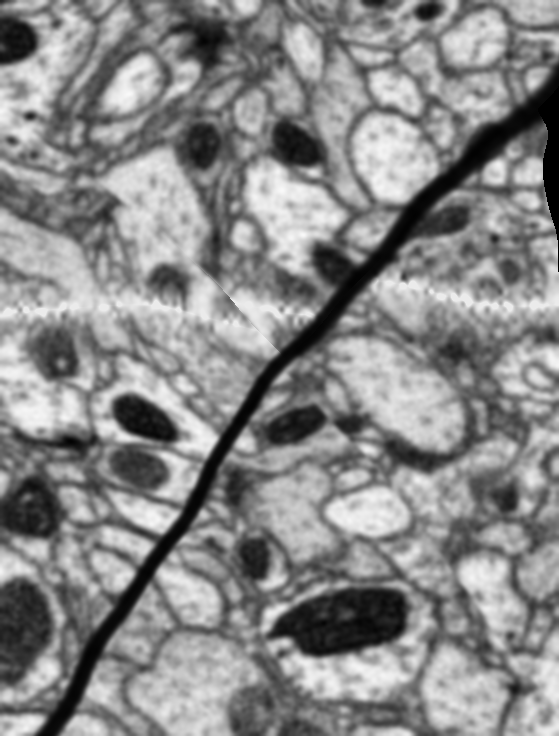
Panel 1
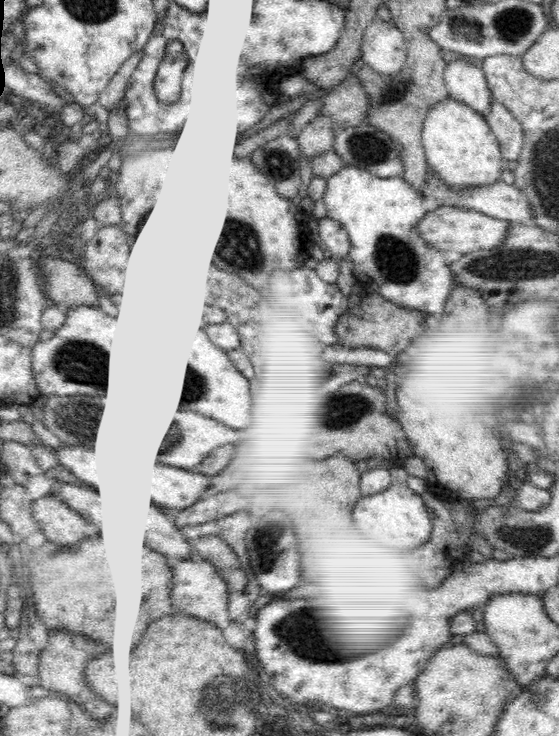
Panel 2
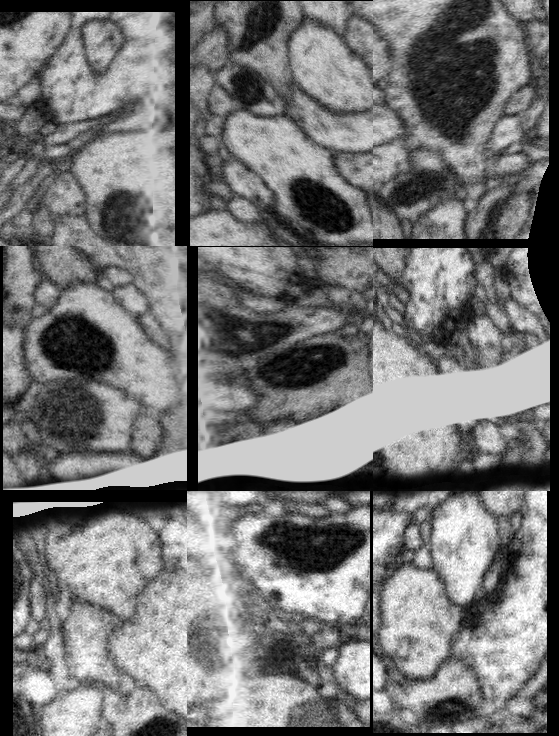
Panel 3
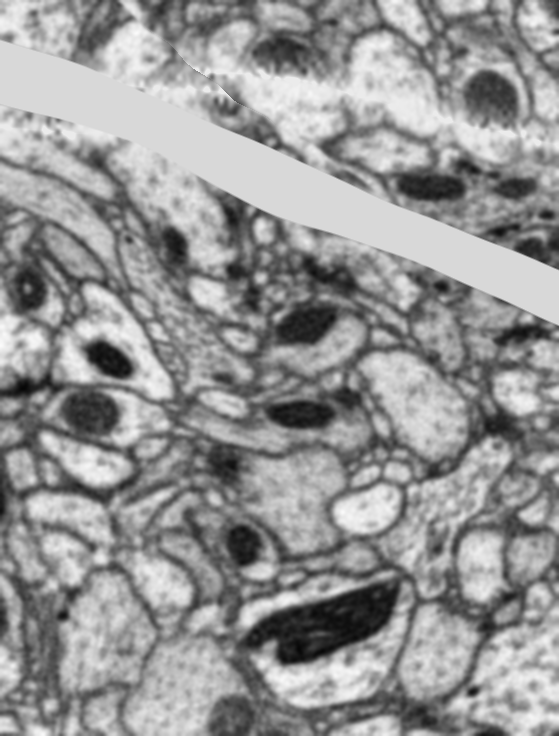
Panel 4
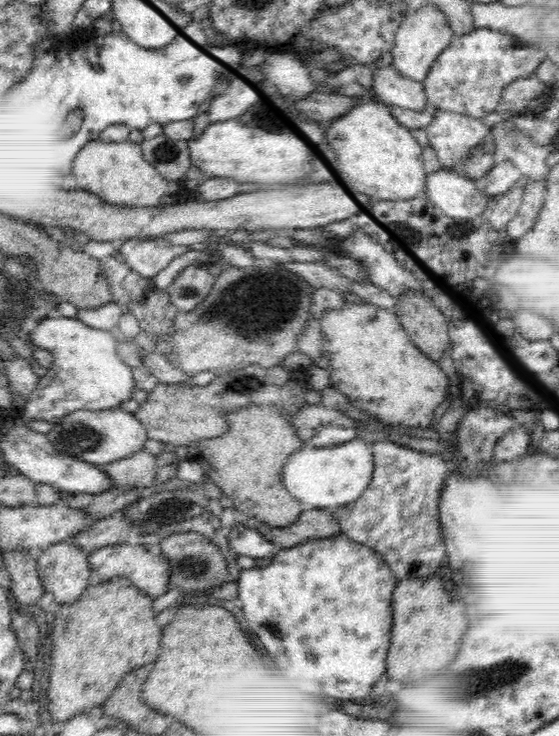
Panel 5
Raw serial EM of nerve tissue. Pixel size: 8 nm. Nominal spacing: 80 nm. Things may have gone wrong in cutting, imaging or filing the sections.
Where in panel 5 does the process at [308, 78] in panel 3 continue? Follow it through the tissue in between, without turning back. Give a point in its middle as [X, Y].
[380, 159]

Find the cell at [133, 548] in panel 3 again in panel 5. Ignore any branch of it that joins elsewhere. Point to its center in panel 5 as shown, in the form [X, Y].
[104, 637]

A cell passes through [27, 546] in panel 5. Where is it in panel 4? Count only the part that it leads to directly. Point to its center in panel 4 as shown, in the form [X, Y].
[90, 518]

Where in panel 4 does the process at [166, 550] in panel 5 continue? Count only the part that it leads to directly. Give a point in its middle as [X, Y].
[209, 583]

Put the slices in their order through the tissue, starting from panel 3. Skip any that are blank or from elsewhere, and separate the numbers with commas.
3, 2, 1, 4, 5

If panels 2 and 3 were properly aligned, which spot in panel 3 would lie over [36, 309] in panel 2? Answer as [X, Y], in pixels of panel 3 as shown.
[24, 285]

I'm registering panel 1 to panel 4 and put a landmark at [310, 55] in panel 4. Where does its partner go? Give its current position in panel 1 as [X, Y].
[318, 146]

